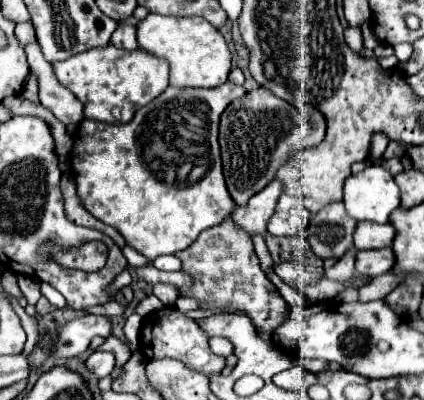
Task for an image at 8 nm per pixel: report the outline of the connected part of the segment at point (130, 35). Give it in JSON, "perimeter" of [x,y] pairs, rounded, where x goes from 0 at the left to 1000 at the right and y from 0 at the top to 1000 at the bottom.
{"perimeter":[[[283,55],[278,70],[274,70],[274,80],[264,85],[264,110],[274,110],[278,120],[297,120],[297,125],[325,120],[325,105],[321,105],[321,65],[297,60],[297,55]]]}

